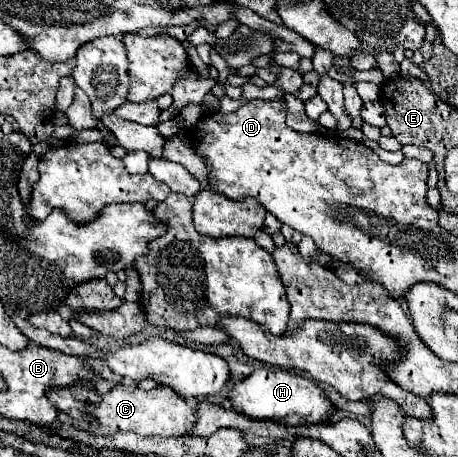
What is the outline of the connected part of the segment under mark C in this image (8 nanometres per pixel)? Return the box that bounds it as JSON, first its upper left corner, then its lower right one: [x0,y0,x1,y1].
[87,384,197,436]

